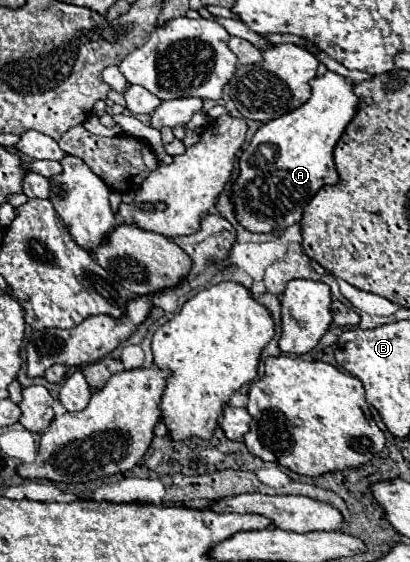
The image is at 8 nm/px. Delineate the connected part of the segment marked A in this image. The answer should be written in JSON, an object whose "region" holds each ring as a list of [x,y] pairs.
{"region":[[[326,72],[312,82],[312,96],[298,110],[266,122],[240,154],[240,176],[234,182],[236,218],[250,232],[272,232],[300,222],[310,198],[326,184],[338,182],[334,146],[358,112],[354,86],[340,74]]]}

